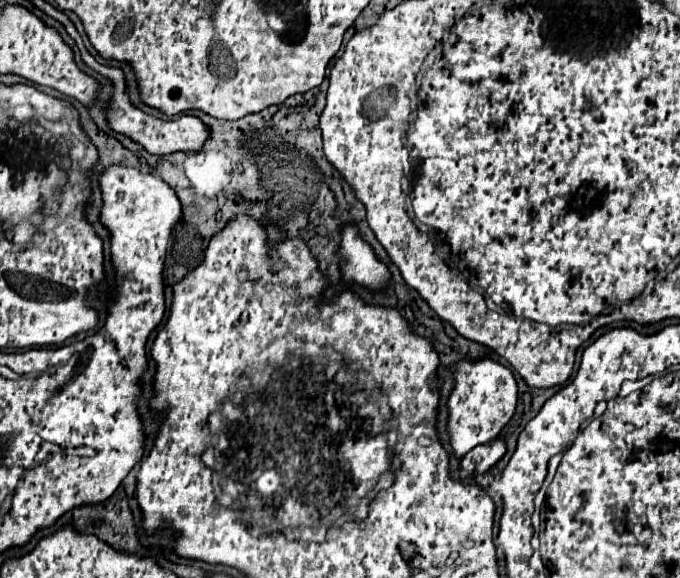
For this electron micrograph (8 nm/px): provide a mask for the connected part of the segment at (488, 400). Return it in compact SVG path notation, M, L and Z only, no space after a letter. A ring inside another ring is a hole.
M491 359L477 361L477 363L471 363L471 361L457 363L455 383L457 385L449 397L447 431L449 431L455 455L463 457L475 445L483 445L497 439L501 429L509 423L517 405L517 383L513 379L513 373L507 367Z

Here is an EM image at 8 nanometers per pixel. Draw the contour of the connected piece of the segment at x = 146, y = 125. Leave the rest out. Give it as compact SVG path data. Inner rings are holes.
M59 21L65 31L69 33L69 37L77 43L79 51L81 51L81 59L87 67L91 67L93 71L97 71L99 75L107 77L113 85L113 91L111 91L111 99L107 103L107 113L105 113L105 119L107 119L107 125L113 133L121 133L125 137L129 137L131 141L139 143L147 153L151 155L171 155L171 153L177 153L177 151L199 151L209 135L209 129L203 127L201 119L193 117L193 115L181 115L179 119L173 119L173 121L161 121L157 117L151 117L147 113L143 113L141 109L135 109L131 103L129 103L129 97L125 93L125 79L123 79L123 71L121 69L115 69L115 67L109 67L109 65L101 65L95 61L95 57L91 57L87 51L85 51L85 45L83 45L83 39L81 35L77 33L75 25L73 23L63 23Z

